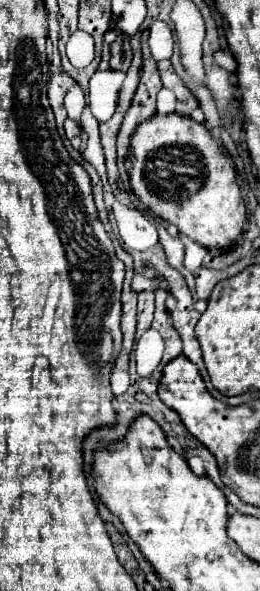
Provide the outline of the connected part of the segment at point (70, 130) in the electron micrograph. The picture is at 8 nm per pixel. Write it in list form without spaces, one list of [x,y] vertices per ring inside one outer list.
[[[66,118],[64,128],[66,128],[66,136],[68,136],[68,140],[72,142],[72,146],[74,146],[74,148],[80,148],[80,144],[82,144],[82,130],[80,130],[80,124],[74,122],[74,120],[70,120],[70,118]]]

